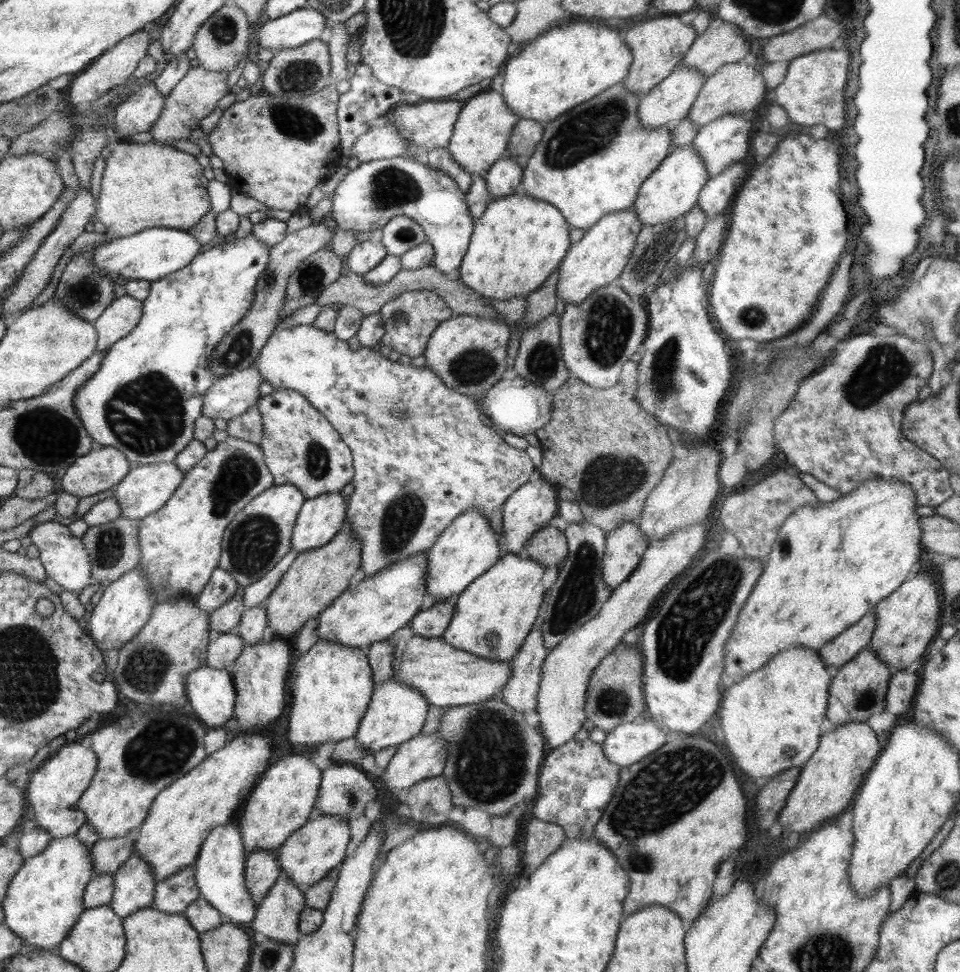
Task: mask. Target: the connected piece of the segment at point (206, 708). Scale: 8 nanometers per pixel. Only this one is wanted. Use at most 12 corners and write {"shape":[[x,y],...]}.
{"shape":[[201,666],[187,676],[187,709],[208,728],[232,718],[228,670]]}

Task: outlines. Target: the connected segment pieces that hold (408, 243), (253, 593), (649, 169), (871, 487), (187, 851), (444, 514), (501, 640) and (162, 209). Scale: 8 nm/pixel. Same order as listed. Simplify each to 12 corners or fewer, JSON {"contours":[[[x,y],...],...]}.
{"contours":[[[404,215],[381,229],[387,254],[401,256],[426,241],[423,228]],[[290,549],[272,570],[243,592],[246,611],[276,588],[298,552]],[[622,82],[544,124],[528,197],[586,231],[671,152]],[[909,484],[785,518],[725,683],[819,650],[915,573]],[[246,732],[161,790],[144,823],[99,839],[94,875],[135,853],[156,882],[192,866],[271,765]],[[279,328],[255,363],[351,450],[370,577],[537,475],[428,366]],[[507,553],[458,594],[443,641],[512,660],[546,566]],[[116,138],[95,214],[127,237],[209,213],[194,155]]]}

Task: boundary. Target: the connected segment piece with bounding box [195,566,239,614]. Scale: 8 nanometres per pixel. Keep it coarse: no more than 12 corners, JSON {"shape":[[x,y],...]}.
{"shape":[[216,567],[195,601],[210,614],[238,590],[236,579]]}

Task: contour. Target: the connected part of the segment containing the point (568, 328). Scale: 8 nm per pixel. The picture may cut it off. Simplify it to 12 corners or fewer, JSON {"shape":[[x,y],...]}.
{"shape":[[610,283],[566,304],[570,376],[612,388],[648,334],[639,298]]}

